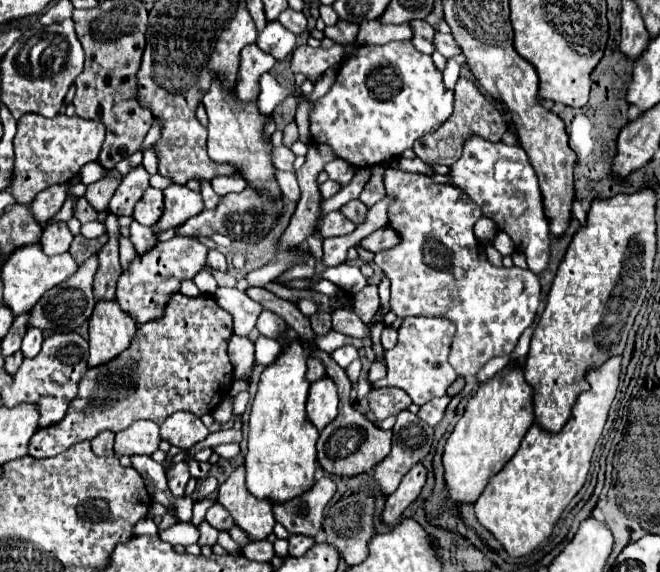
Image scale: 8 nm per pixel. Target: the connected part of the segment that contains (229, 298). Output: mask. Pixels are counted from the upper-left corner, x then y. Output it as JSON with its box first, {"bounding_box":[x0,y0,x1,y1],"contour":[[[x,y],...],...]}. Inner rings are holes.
{"bounding_box":[213,288,263,336],"contour":[[[217,288],[213,298],[223,310],[233,314],[233,332],[239,336],[248,336],[263,312],[261,304],[253,302],[245,292],[235,288]]]}

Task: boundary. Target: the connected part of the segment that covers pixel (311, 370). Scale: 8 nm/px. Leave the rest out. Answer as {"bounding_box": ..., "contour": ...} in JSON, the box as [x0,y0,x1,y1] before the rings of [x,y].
{"bounding_box":[307,356,327,382],"contour":[[[309,356],[307,362],[309,362],[309,366],[307,366],[307,380],[309,380],[309,382],[315,382],[315,380],[327,376],[327,372],[325,372],[325,364],[323,364],[321,358],[317,358],[317,356]]]}

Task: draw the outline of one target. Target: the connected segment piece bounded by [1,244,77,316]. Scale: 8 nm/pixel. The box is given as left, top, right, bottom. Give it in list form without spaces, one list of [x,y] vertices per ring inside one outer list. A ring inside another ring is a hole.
[[[39,244],[21,246],[21,248],[17,248],[13,252],[13,256],[1,268],[3,304],[7,308],[11,308],[13,316],[29,312],[47,290],[51,290],[53,286],[67,280],[75,270],[77,270],[77,264],[75,264],[75,260],[73,260],[73,256],[69,252],[65,252],[61,256],[45,256],[43,250],[39,248]]]

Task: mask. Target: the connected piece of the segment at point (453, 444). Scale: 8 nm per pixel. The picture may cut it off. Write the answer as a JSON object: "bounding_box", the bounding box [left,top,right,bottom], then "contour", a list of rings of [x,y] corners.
{"bounding_box":[443,366,533,506],"contour":[[[507,366],[501,376],[479,386],[445,444],[443,478],[447,486],[447,502],[455,506],[477,502],[489,484],[489,478],[513,458],[533,420],[533,388],[527,388],[521,368]]]}

